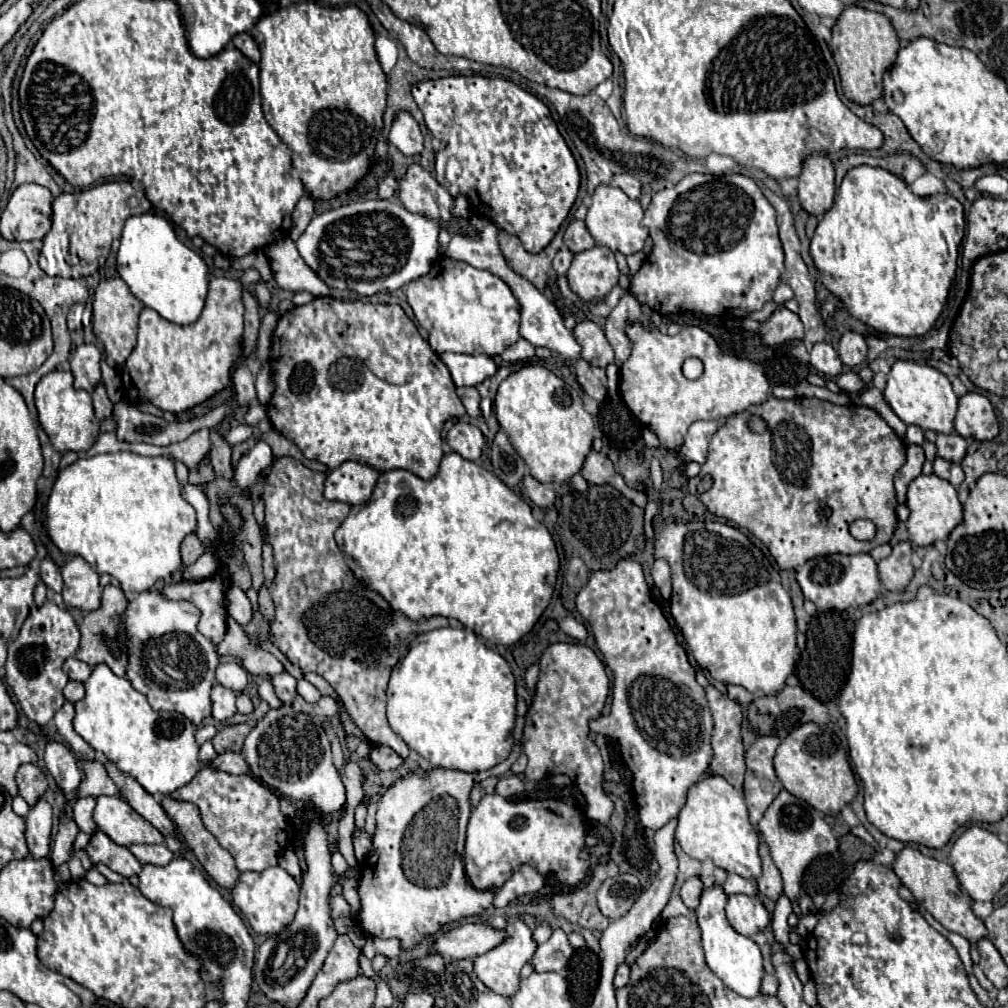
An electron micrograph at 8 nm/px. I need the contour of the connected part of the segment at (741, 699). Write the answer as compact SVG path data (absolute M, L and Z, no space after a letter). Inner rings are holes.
M727 685L727 695L739 705L749 705L753 701L753 695L745 687L737 687L737 685Z

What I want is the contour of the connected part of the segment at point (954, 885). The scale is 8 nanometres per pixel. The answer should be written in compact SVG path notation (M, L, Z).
M905 847L897 855L897 859L893 863L893 871L901 879L901 883L915 895L915 899L919 899L919 903L933 915L933 919L939 921L947 931L959 933L971 945L977 945L981 939L987 937L987 927L985 927L983 919L973 915L969 897L959 889L955 871L949 863L925 857L925 855L921 855L921 851Z

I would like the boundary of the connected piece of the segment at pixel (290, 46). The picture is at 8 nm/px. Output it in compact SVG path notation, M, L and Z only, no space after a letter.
M299 1L291 3L271 15L263 15L253 29L249 31L253 39L259 45L261 51L261 61L259 61L259 77L261 77L261 99L263 99L263 113L267 123L275 129L275 133L291 147L293 151L293 173L299 175L299 179L305 185L307 195L311 199L331 199L347 189L353 189L353 185L367 173L371 167L371 157L375 151L377 135L383 129L383 111L385 111L385 97L387 97L387 77L383 75L379 61L375 59L375 33L367 21L367 15L357 9L355 5L341 5L341 7L331 7L331 5L319 5L317 1Z

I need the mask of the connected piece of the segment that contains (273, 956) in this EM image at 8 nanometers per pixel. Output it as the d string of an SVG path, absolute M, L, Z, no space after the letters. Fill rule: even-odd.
M311 823L305 833L305 859L307 859L307 875L303 875L299 909L291 925L287 925L281 933L269 937L257 951L257 959L253 965L255 981L267 999L279 1003L281 1007L299 1007L307 995L307 989L323 965L327 953L331 951L337 931L333 927L333 919L329 915L329 893L335 885L335 875L331 871L331 851L327 843L327 833L323 823Z

